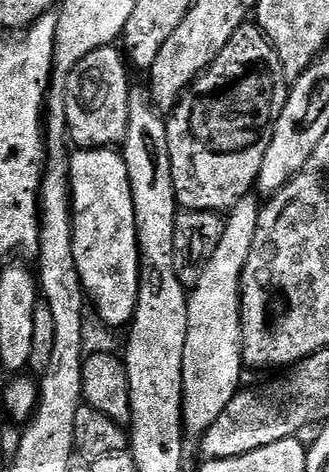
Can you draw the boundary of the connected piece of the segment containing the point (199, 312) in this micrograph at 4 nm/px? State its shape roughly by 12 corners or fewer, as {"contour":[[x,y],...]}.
{"contour":[[261,202],[227,214],[188,293],[184,432],[242,389],[240,286]]}

